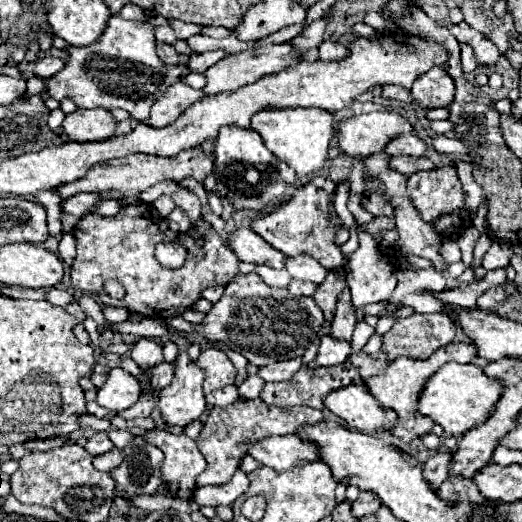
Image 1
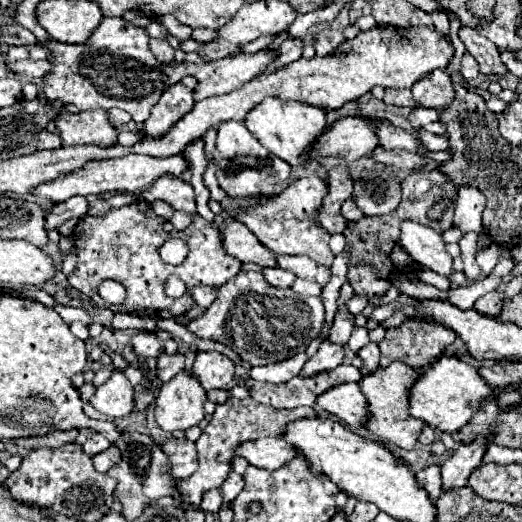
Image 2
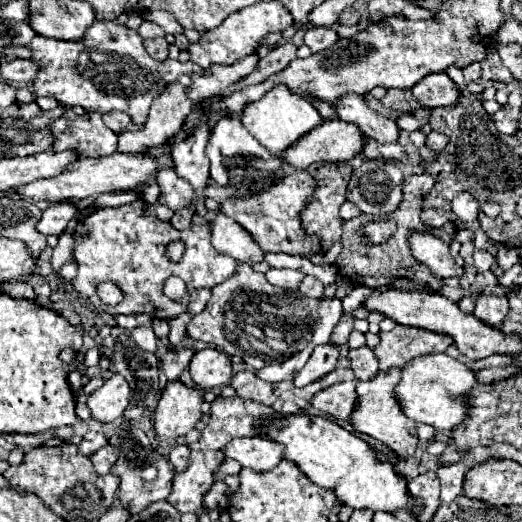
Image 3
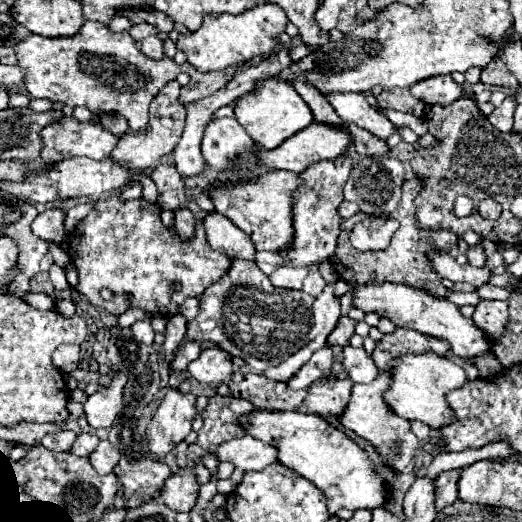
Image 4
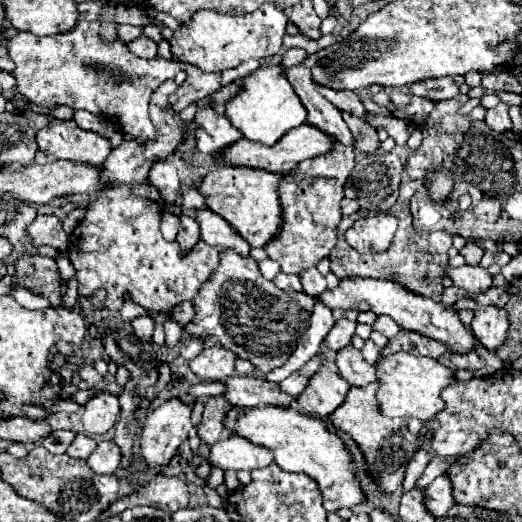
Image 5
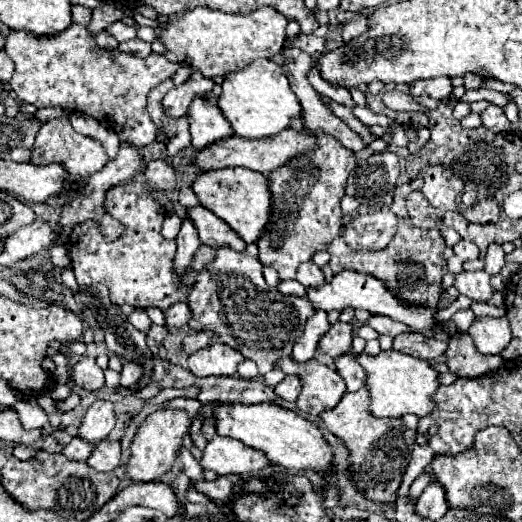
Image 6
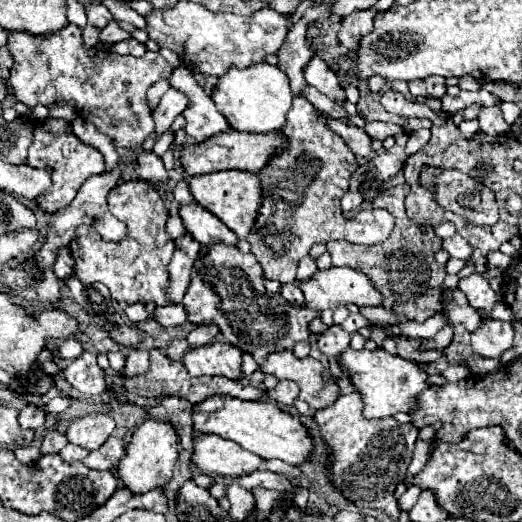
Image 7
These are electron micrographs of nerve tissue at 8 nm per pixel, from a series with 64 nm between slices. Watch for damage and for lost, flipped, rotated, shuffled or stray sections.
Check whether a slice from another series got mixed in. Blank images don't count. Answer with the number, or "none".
none

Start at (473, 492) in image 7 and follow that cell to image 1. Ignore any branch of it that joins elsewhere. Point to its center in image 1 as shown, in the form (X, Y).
(512, 484)

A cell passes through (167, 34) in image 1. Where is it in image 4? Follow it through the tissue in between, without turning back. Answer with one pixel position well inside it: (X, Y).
(138, 32)

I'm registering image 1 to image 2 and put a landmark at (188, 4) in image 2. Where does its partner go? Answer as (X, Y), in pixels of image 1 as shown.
(188, 4)

